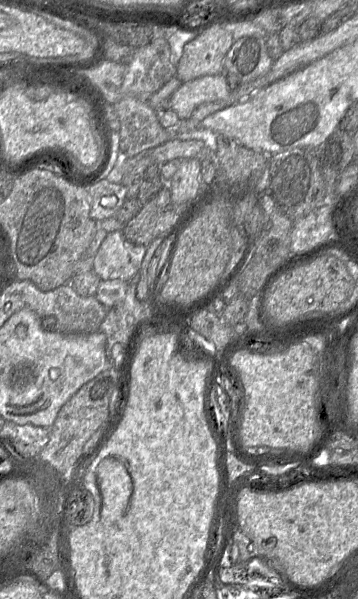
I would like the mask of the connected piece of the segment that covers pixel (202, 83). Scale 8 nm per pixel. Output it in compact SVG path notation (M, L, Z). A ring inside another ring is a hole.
M224 74L207 75L183 82L169 98L170 106L181 120L187 120L200 104L226 100L230 95Z

